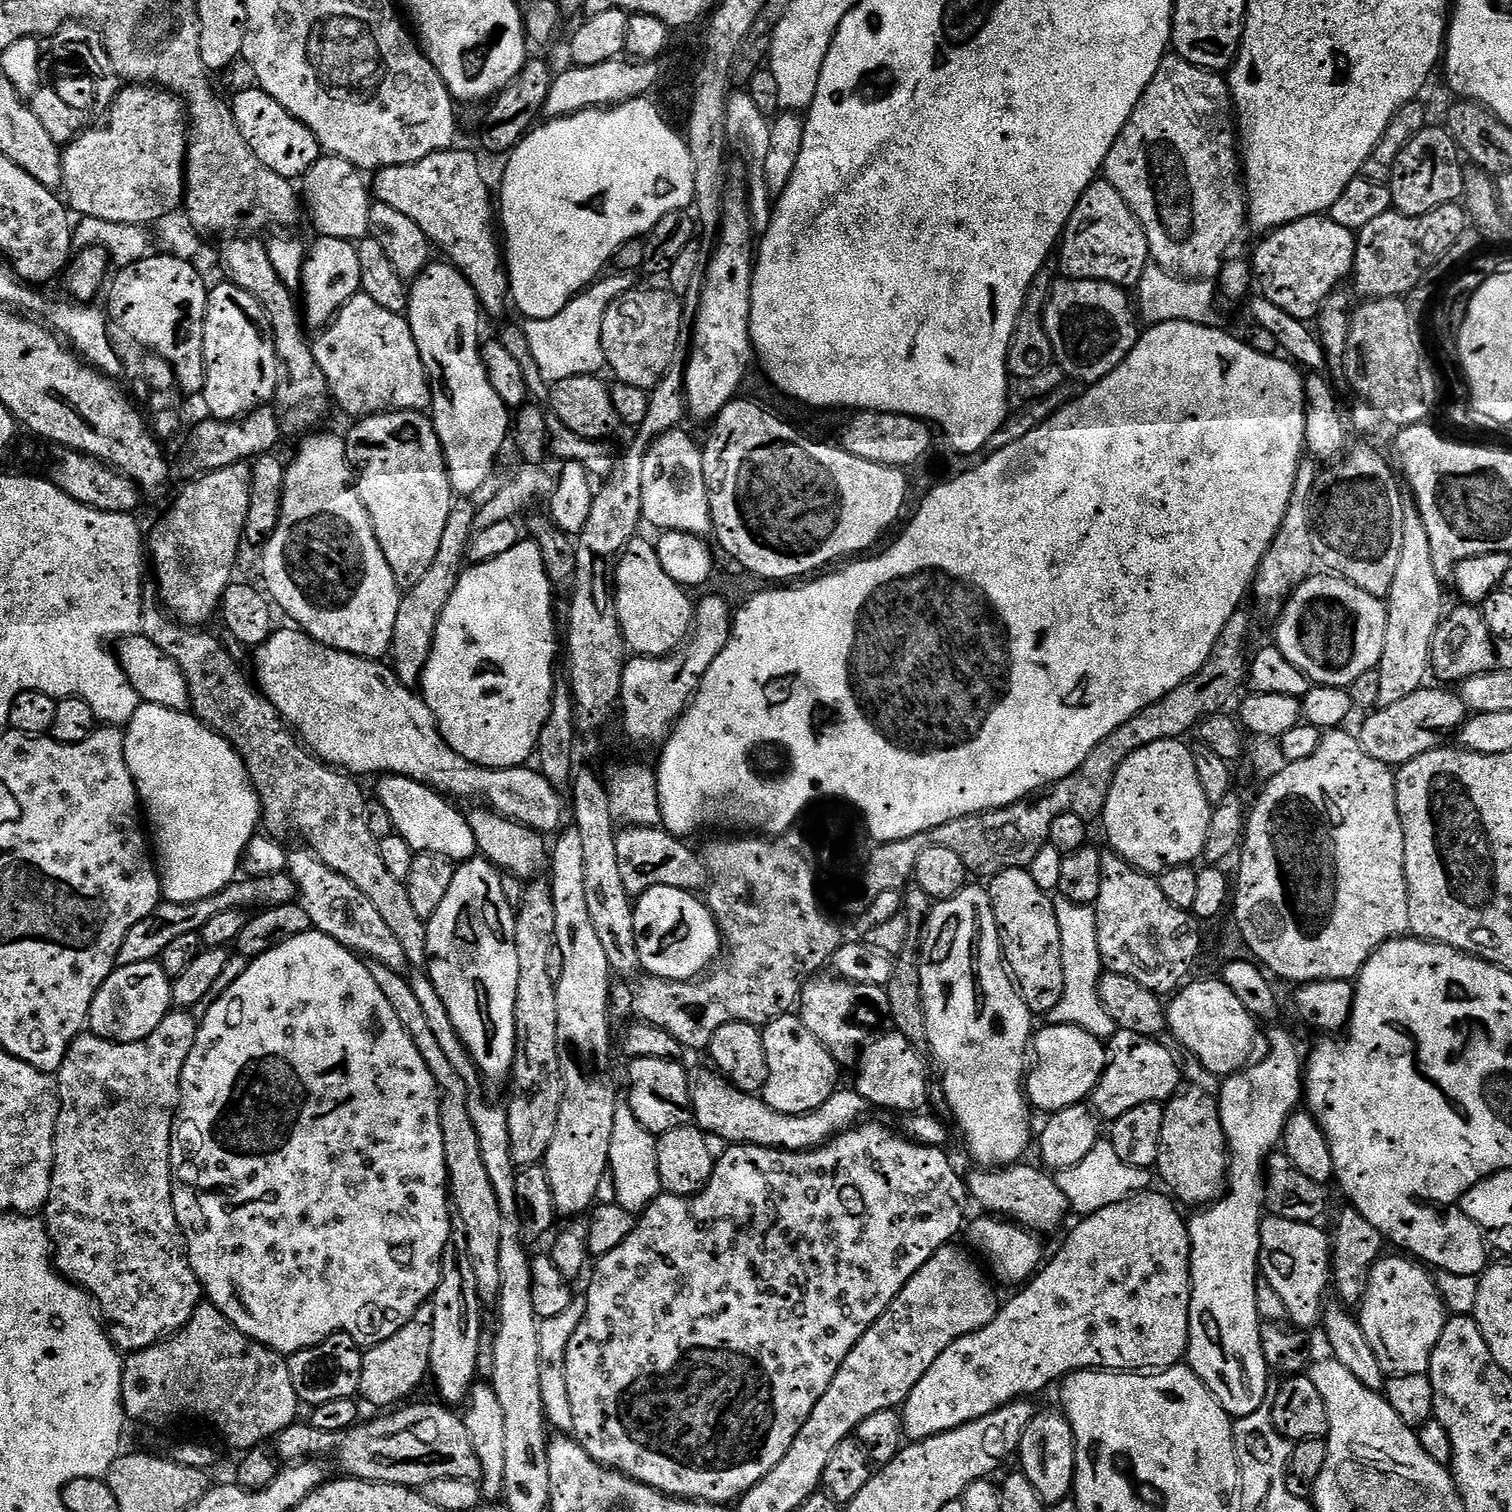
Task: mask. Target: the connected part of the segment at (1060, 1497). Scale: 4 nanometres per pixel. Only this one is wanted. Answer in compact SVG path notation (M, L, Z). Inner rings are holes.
M1053 1408L1037 1411L1030 1426L1026 1426L1018 1449L1019 1471L1030 1478L1045 1506L1069 1499L1076 1482L1076 1439L1063 1411Z

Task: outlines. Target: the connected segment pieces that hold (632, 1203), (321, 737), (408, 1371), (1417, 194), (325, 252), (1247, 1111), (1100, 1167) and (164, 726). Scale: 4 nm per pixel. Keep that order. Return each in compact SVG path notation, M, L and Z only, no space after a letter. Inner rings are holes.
M617 1099L614 1110L614 1134L610 1134L610 1184L615 1203L621 1204L627 1212L643 1213L661 1195L661 1183L658 1170L658 1154L656 1153L657 1137L647 1132L634 1118L634 1110L630 1110L627 1099Z
M292 626L287 627L281 632L280 629L273 631L272 637L255 649L254 684L276 707L281 720L289 729L298 733L299 739L317 760L357 777L364 776L367 772L410 776L419 784L435 788L445 797L455 798L457 801L476 800L472 802L479 802L498 815L517 820L519 824L525 824L541 834L552 831L555 833L565 823L565 797L563 800L560 797L563 795L554 786L550 786L550 782L535 767L483 768L462 758L444 741L423 695L416 693L415 696L412 693L415 691L409 685L401 684L387 663L368 660L365 656L355 656L349 652L339 652L329 644L320 644L306 632Z
M431 1306L419 1308L410 1322L398 1330L398 1334L390 1334L386 1342L378 1342L371 1345L364 1352L364 1361L362 1362L362 1382L360 1383L359 1395L364 1396L365 1405L373 1404L376 1410L392 1410L401 1403L403 1396L408 1396L420 1383L430 1376L430 1342L434 1342L434 1310Z
M1424 127L1396 155L1390 181L1392 206L1404 216L1421 216L1433 212L1436 208L1457 203L1464 194L1466 164L1456 146L1456 140L1448 133L1447 127L1432 127Z
M319 235L314 240L313 244L307 245L300 275L300 288L304 292L302 320L309 329L323 330L335 320L342 306L360 292L362 269L358 267L358 250L353 241Z
M1276 1028L1272 1032L1272 1037L1268 1040L1268 1053L1255 1062L1249 1063L1240 1069L1233 1076L1227 1077L1220 1085L1218 1101L1220 1105L1221 1124L1225 1130L1228 1151L1230 1153L1230 1176L1227 1181L1226 1191L1215 1202L1210 1203L1203 1210L1197 1211L1196 1217L1188 1220L1188 1237L1192 1239L1192 1297L1190 1298L1190 1334L1188 1335L1188 1355L1186 1357L1187 1367L1191 1368L1194 1374L1198 1374L1201 1382L1214 1394L1216 1401L1226 1409L1229 1417L1239 1418L1246 1414L1254 1414L1269 1399L1268 1376L1270 1369L1266 1358L1262 1354L1262 1338L1260 1337L1260 1326L1262 1319L1258 1314L1255 1305L1255 1290L1258 1273L1260 1272L1260 1221L1262 1219L1262 1209L1264 1208L1264 1181L1266 1179L1266 1165L1269 1156L1277 1151L1278 1145L1284 1138L1284 1127L1293 1112L1297 1111L1298 1105L1302 1100L1302 1056L1296 1049L1296 1044L1292 1041L1292 1036L1282 1029Z
M1101 1138L1095 1146L1078 1162L1078 1166L1070 1166L1059 1173L1058 1179L1068 1194L1068 1207L1073 1213L1080 1212L1081 1217L1094 1214L1106 1206L1114 1206L1126 1197L1137 1192L1146 1192L1153 1187L1153 1173L1147 1168L1129 1166L1118 1158L1118 1150L1114 1150L1111 1139Z
M141 703L140 709L134 714L134 718L130 718L124 732L124 757L126 758L126 766L136 783L136 795L140 798L142 816L146 821L147 831L150 833L151 847L162 865L160 891L163 899L170 904L198 902L202 898L210 898L214 894L218 894L226 885L237 879L238 873L241 871L241 860L244 857L244 851L246 851L253 836L257 835L262 813L260 811L260 795L256 792L256 787L253 786L252 779L248 776L242 758L230 746L230 742L226 742L226 738L219 736L213 728L206 727L202 721L188 712L166 710L162 706Z

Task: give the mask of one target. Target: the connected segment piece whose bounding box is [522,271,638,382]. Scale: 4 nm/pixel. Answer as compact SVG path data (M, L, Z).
M613 271L612 276L608 275L601 275L589 284L562 311L554 314L554 318L523 321L522 327L529 343L530 354L533 355L544 380L555 382L562 378L590 376L599 373L599 368L605 367L602 318L606 318L606 310L619 296L633 291L638 284L636 272Z

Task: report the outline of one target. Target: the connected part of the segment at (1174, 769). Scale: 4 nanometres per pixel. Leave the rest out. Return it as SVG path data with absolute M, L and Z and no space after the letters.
M1183 739L1163 740L1134 750L1114 774L1102 813L1107 847L1140 872L1159 877L1168 868L1195 865L1204 854L1213 805L1202 794L1192 749Z

